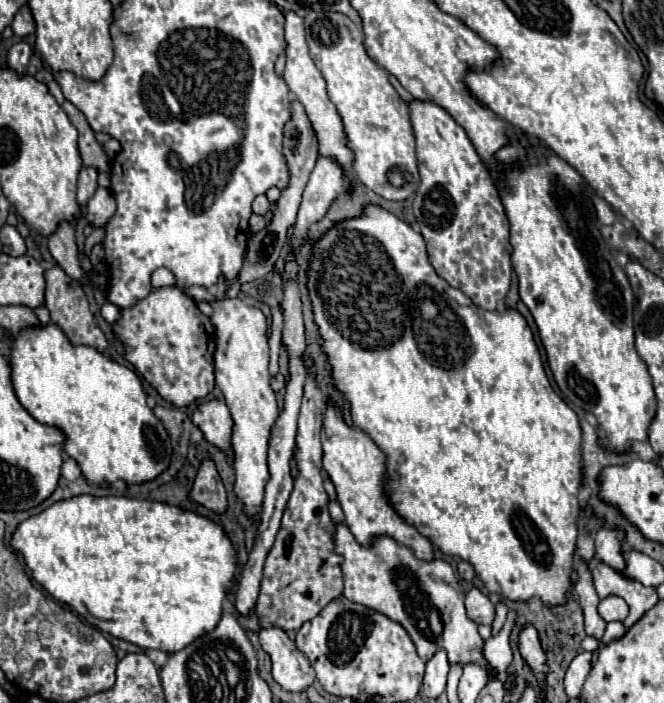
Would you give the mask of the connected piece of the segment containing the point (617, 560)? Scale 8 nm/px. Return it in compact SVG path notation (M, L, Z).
M617 527L599 529L595 535L595 557L617 573L625 569L625 531Z

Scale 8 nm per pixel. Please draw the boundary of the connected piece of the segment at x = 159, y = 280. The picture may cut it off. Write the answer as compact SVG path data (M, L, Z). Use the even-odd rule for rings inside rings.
M161 267L161 269L157 269L155 273L153 273L153 287L177 287L177 279L175 279L175 275L169 271L169 269L165 269L165 267Z

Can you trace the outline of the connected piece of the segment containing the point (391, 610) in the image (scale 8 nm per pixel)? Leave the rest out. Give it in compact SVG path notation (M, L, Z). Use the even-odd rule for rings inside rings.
M335 523L333 543L335 553L343 557L343 595L349 601L357 601L401 623L411 635L419 657L429 659L439 647L443 647L447 649L451 665L465 665L473 661L485 663L481 657L483 639L477 633L477 623L465 615L465 591L447 561L423 561L415 555L413 549L399 545L393 537L387 535L373 539L371 545L361 545L345 523Z

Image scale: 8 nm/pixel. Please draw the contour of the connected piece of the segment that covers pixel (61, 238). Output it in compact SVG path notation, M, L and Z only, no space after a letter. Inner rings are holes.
M61 221L53 235L49 235L49 251L53 259L72 279L84 284L89 280L83 271L79 259L79 247L75 239L77 221Z

